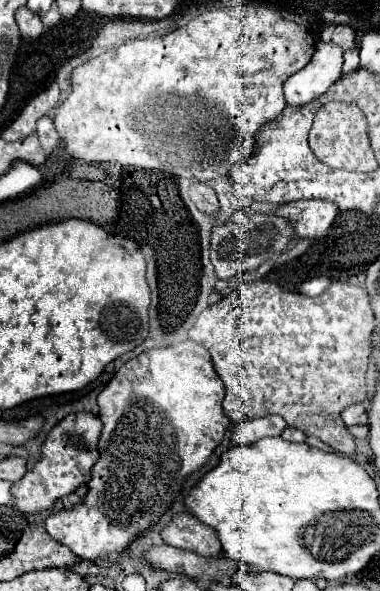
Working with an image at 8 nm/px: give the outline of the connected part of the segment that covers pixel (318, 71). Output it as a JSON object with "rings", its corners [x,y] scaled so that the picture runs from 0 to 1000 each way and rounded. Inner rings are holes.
{"rings":[[[834,73],[813,110],[750,137],[750,168],[771,181],[792,181],[839,168],[892,130],[903,110],[903,83],[882,73]]]}

